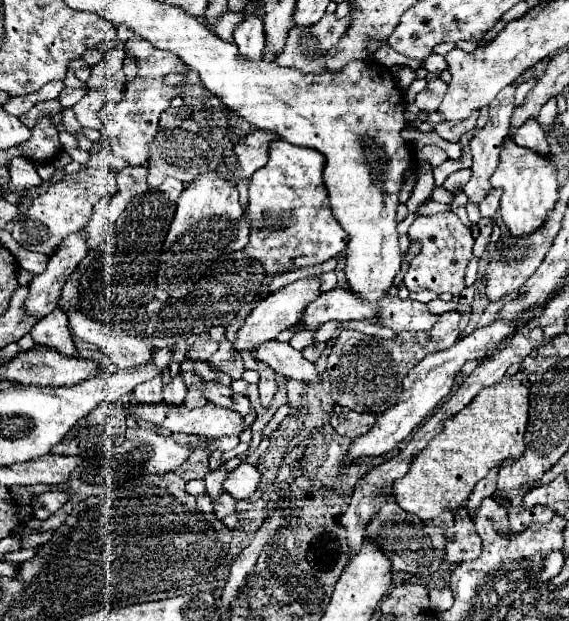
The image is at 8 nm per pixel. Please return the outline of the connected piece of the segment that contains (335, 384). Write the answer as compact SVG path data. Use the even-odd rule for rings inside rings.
M446 312L436 322L436 328L430 332L400 332L394 340L382 340L366 336L354 330L342 330L332 346L328 356L328 380L330 396L340 406L346 406L354 412L382 414L394 404L394 394L402 390L402 380L414 364L418 364L426 354L446 350L454 346L460 338L460 314Z

